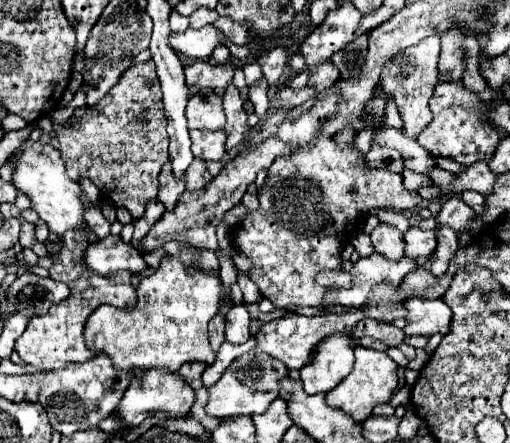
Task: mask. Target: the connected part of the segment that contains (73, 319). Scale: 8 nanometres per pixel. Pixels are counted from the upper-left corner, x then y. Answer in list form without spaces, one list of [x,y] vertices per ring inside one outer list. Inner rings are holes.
[[[72,230],[66,236],[62,236],[62,250],[52,256],[54,260],[54,280],[60,280],[70,286],[70,298],[54,304],[46,316],[32,316],[24,334],[16,340],[16,352],[26,364],[32,364],[42,370],[62,368],[68,362],[86,362],[92,356],[96,356],[90,348],[86,348],[84,342],[84,324],[100,304],[120,306],[120,308],[134,308],[136,304],[136,290],[130,284],[130,272],[116,272],[112,276],[98,276],[86,270],[80,262],[84,256],[84,250],[88,246],[90,230]]]

